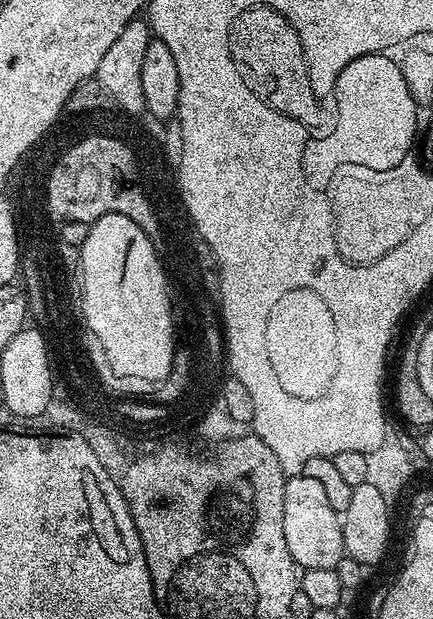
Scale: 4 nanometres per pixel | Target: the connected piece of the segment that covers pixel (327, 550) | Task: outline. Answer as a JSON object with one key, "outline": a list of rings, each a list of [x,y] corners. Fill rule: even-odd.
{"outline":[[[303,474],[287,477],[284,481],[284,497],[282,498],[282,531],[286,534],[286,546],[290,546],[292,560],[300,570],[330,570],[336,568],[338,562],[346,554],[342,538],[341,513],[330,506],[326,498],[326,490],[315,478],[306,478]]]}

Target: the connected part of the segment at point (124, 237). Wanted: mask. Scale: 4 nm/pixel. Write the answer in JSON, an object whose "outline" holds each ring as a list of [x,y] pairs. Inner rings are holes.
{"outline":[[[106,214],[102,218],[98,218],[91,225],[89,234],[84,244],[80,246],[80,283],[83,285],[84,295],[84,321],[86,328],[96,335],[95,343],[105,347],[107,352],[112,355],[112,362],[115,367],[120,368],[122,373],[131,374],[132,376],[148,376],[158,378],[161,382],[167,381],[168,371],[174,368],[173,347],[174,347],[174,317],[173,297],[168,297],[168,280],[166,277],[166,268],[162,263],[161,256],[156,252],[155,246],[146,233],[138,227],[134,222],[130,222],[130,218],[126,218],[122,214]]]}

